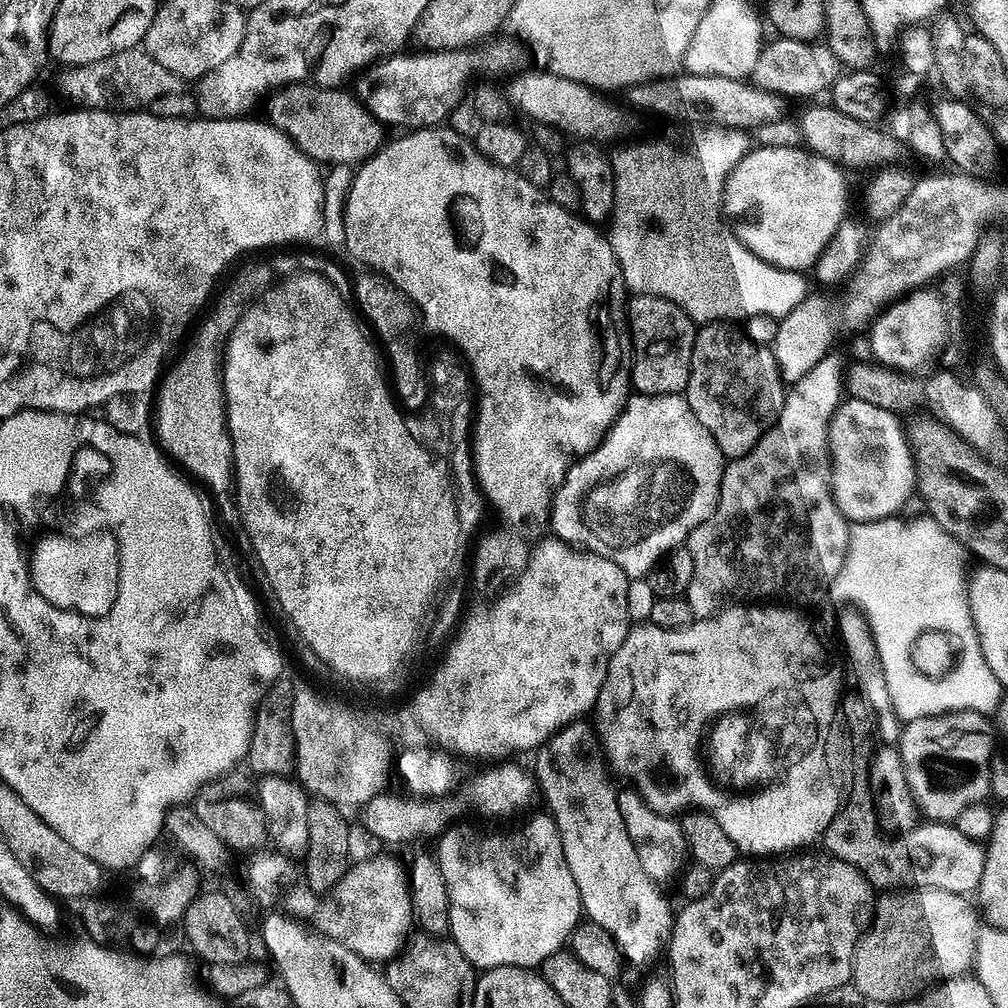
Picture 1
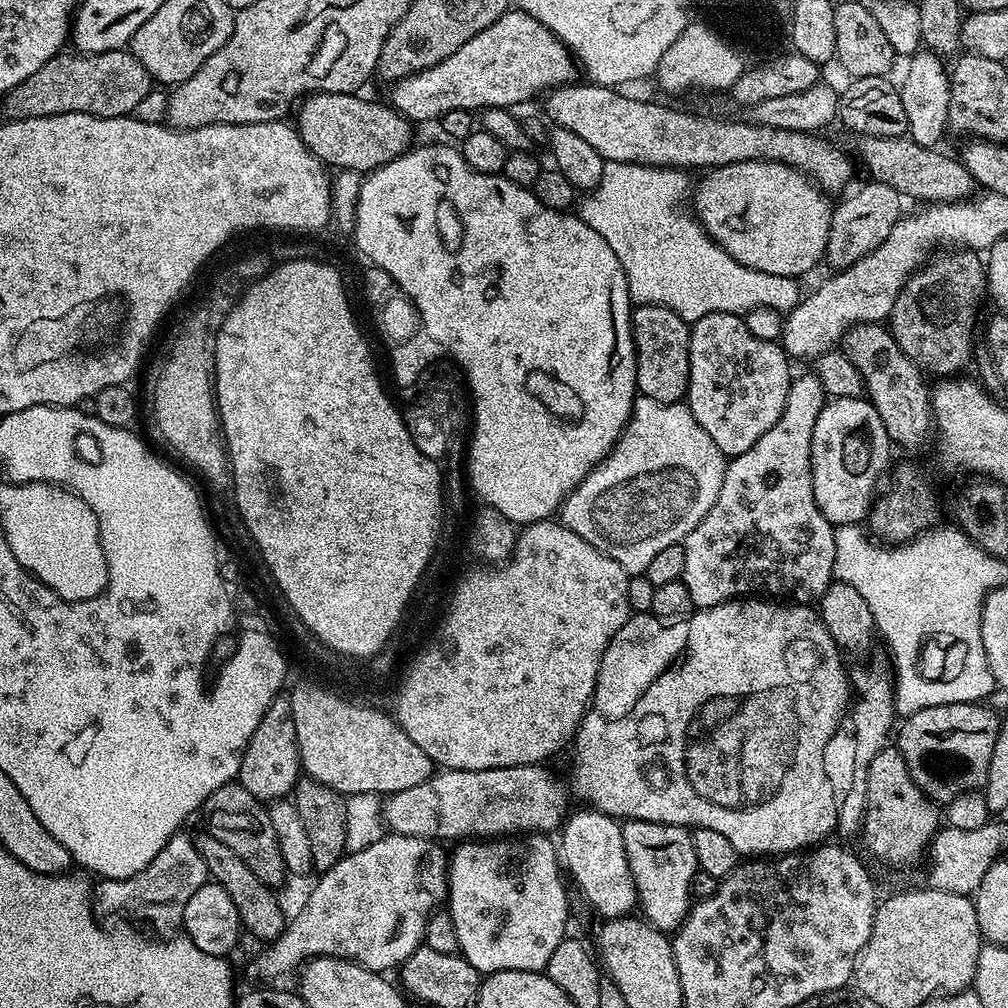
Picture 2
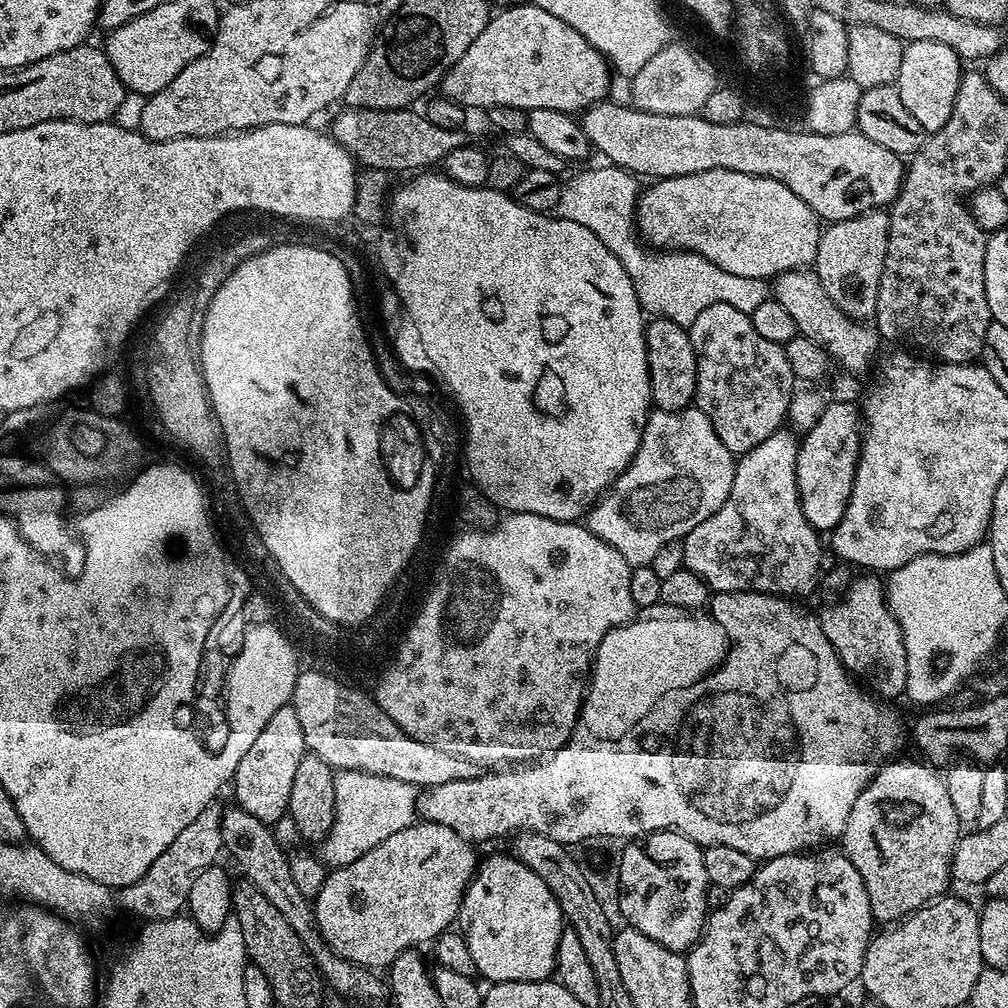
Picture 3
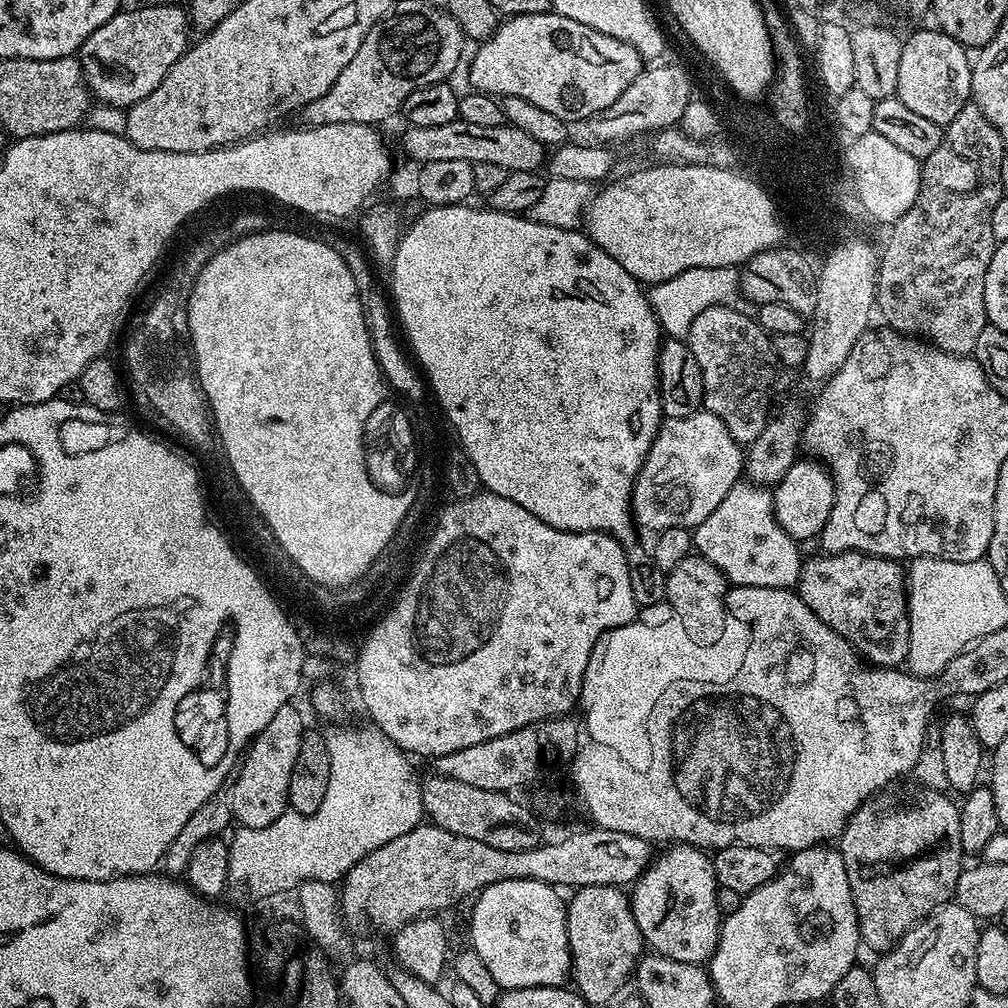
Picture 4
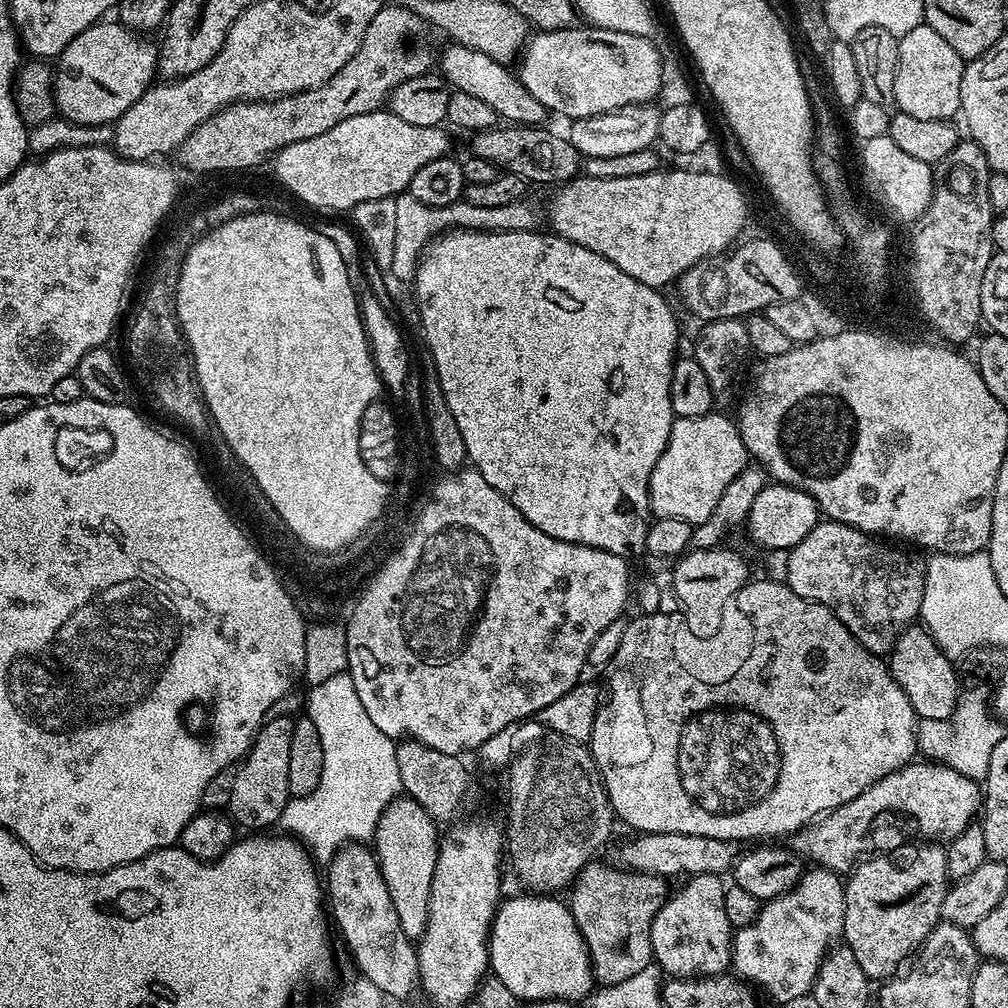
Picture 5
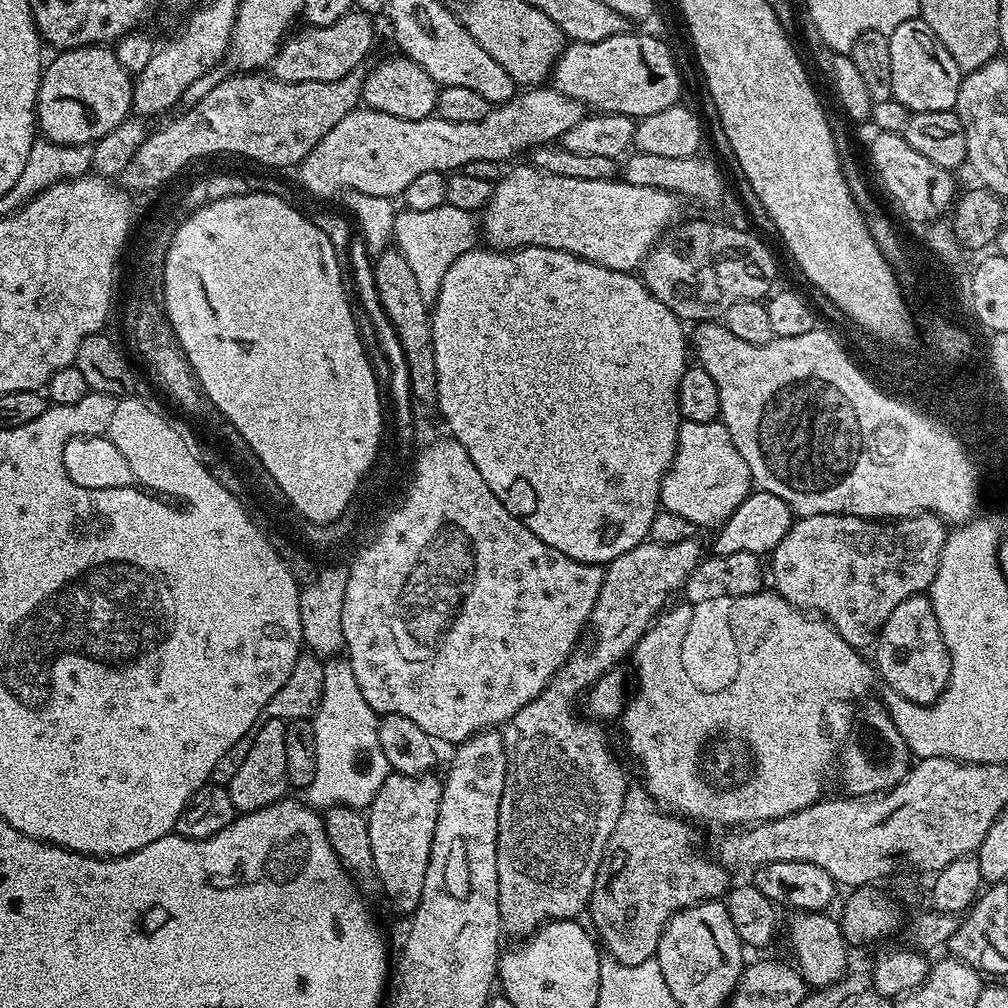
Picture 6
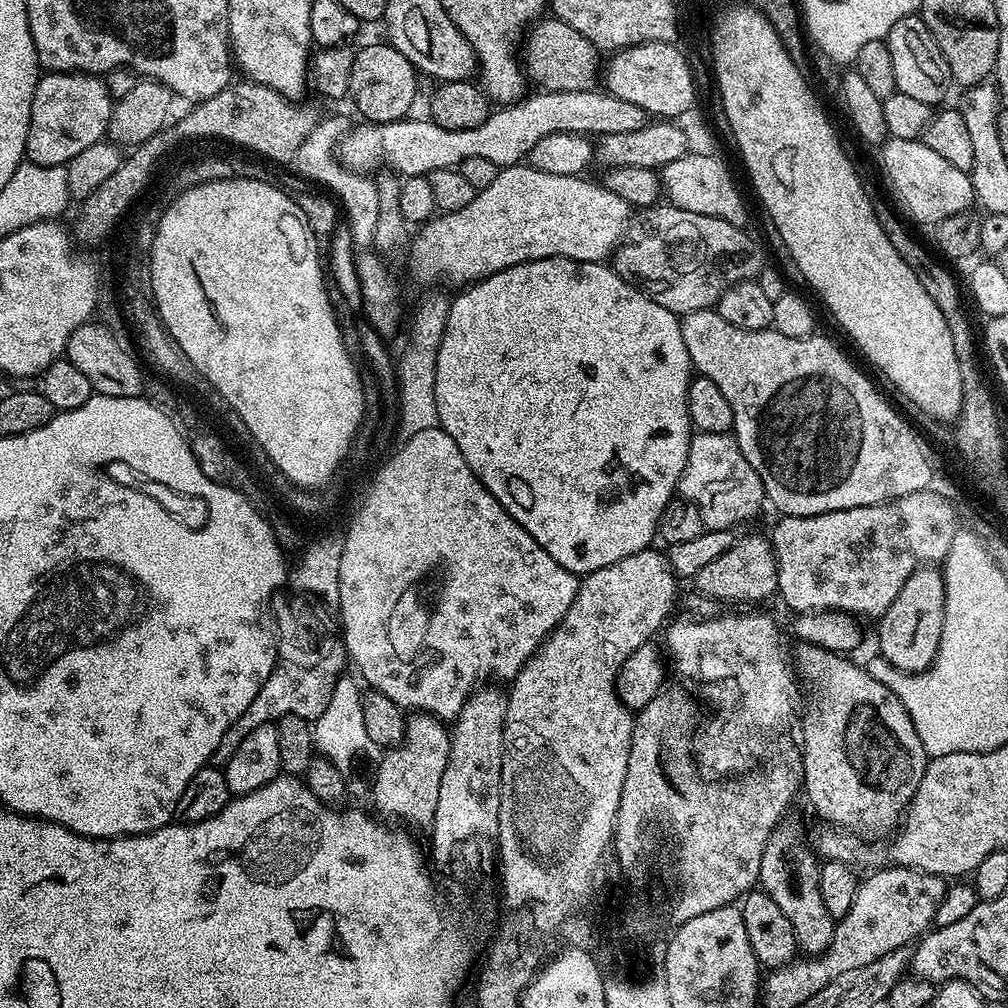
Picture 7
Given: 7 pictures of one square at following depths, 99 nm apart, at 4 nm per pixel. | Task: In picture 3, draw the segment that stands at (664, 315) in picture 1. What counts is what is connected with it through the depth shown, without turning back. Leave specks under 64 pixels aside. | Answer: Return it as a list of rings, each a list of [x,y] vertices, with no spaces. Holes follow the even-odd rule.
[[[670,318],[649,319],[644,326],[644,345],[653,405],[662,412],[680,412],[696,398],[696,359],[688,329]]]

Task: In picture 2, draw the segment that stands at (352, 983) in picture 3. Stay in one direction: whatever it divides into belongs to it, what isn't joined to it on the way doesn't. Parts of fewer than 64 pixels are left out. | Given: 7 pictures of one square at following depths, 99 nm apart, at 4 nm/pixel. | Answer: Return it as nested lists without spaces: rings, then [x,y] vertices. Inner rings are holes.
[[[238,782],[223,784],[214,794],[204,799],[202,813],[204,820],[208,823],[207,835],[218,838],[225,846],[230,846],[263,884],[269,888],[279,889],[279,884],[286,877],[286,869],[282,862],[282,854],[278,850],[278,838],[274,838],[274,826],[270,826],[270,814],[268,808],[250,790],[246,790]]]

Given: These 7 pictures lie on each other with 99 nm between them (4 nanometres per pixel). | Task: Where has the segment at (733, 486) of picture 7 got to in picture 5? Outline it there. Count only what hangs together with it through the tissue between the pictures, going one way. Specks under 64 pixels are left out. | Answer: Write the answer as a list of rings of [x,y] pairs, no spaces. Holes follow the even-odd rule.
[[[719,411],[707,412],[702,418],[673,419],[668,445],[648,483],[648,507],[653,517],[682,518],[694,526],[702,523],[718,506],[726,486],[749,463],[737,421]]]

